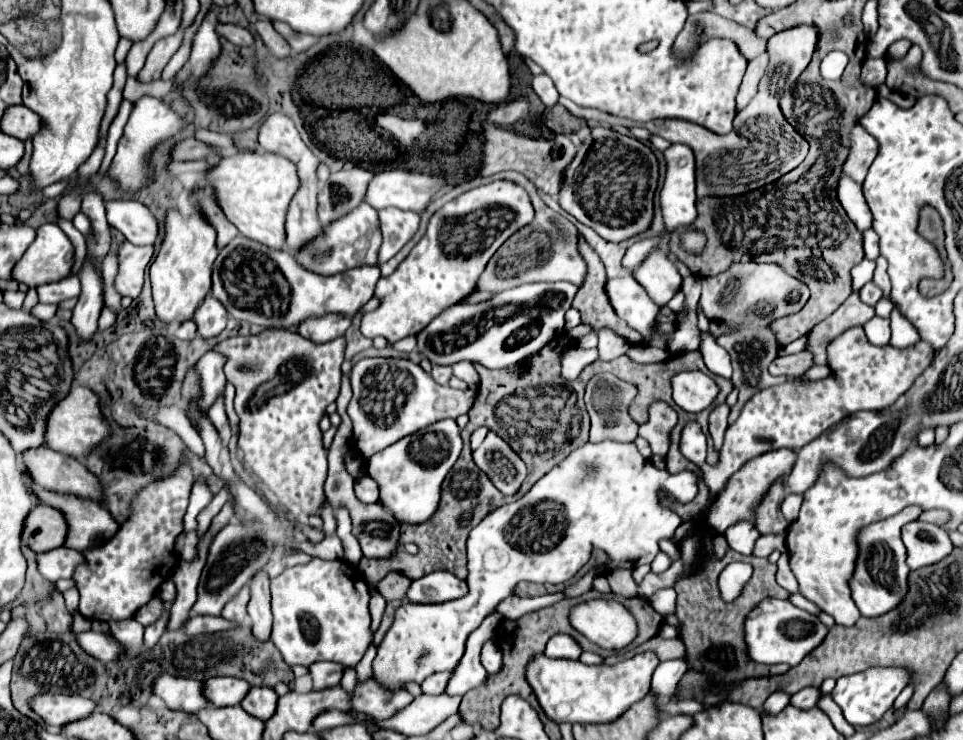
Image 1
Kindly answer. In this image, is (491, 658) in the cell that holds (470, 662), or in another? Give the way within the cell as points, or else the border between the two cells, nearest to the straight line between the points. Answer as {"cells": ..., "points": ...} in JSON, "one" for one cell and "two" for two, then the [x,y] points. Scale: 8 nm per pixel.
{"cells":"two","points":[[488,675],[488,672],[483,668],[483,664],[481,664],[480,655],[483,644],[485,644],[487,640],[494,639]]}

